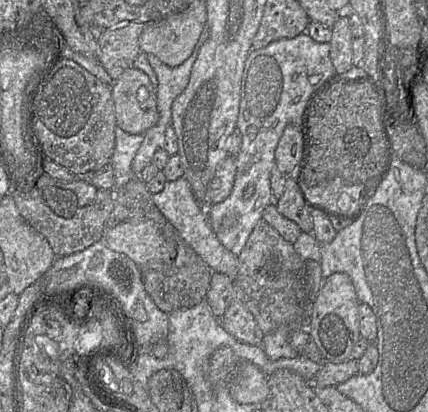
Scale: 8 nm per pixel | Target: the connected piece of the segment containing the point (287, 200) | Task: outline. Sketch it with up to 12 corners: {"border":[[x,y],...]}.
{"border":[[288,176],[278,212],[302,232],[313,221],[293,176]]}

